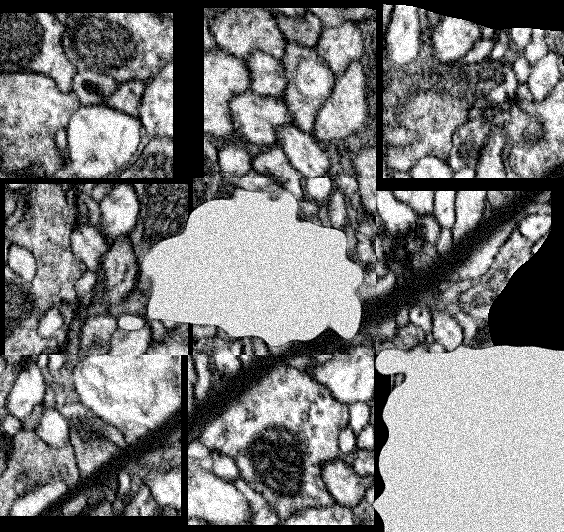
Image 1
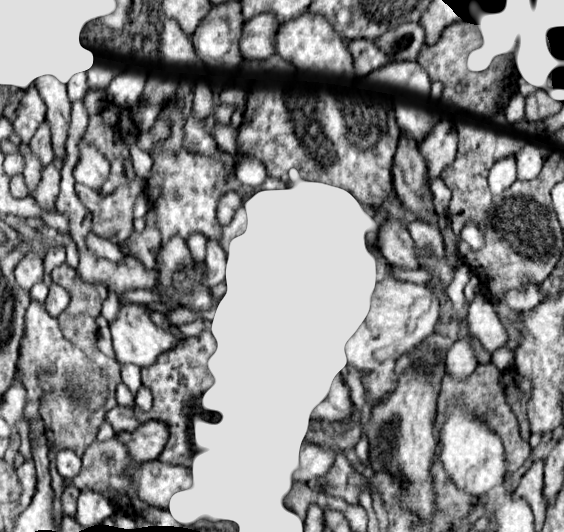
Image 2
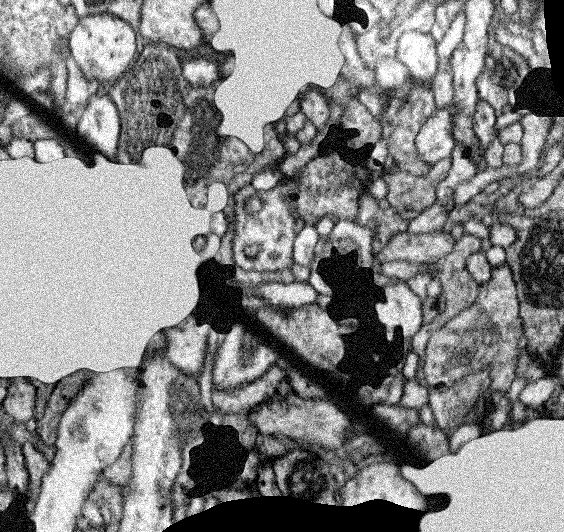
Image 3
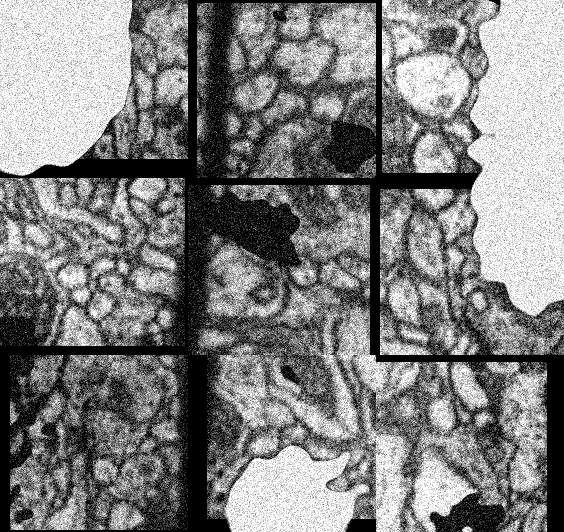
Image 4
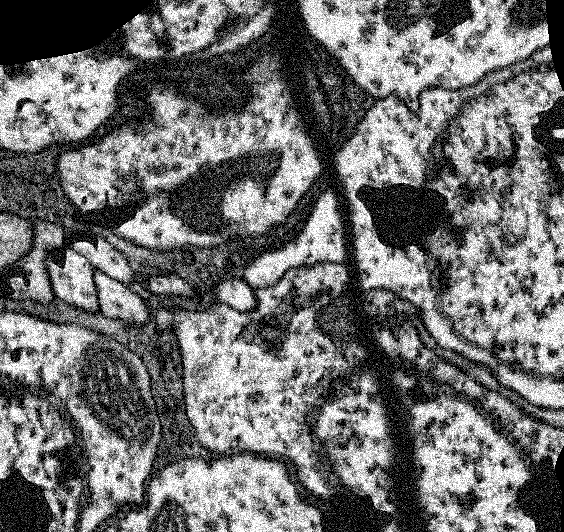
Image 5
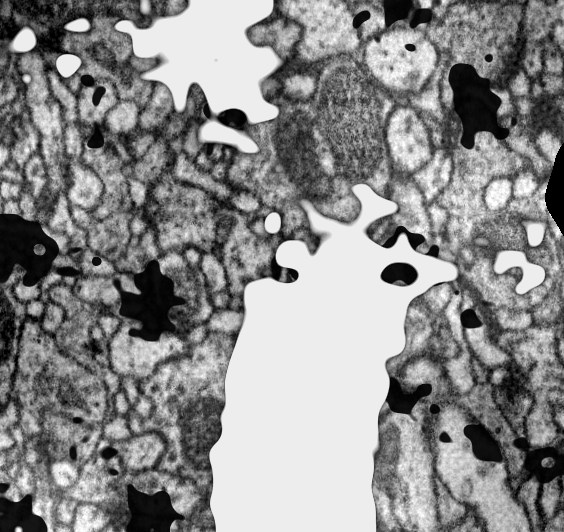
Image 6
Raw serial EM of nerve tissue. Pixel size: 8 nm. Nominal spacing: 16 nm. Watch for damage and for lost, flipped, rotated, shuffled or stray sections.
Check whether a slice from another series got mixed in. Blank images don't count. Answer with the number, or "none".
5

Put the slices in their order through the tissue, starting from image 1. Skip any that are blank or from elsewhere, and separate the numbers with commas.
1, 2, 4, 6, 3

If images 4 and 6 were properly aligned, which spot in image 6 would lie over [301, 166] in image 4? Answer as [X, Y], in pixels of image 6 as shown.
[282, 147]

